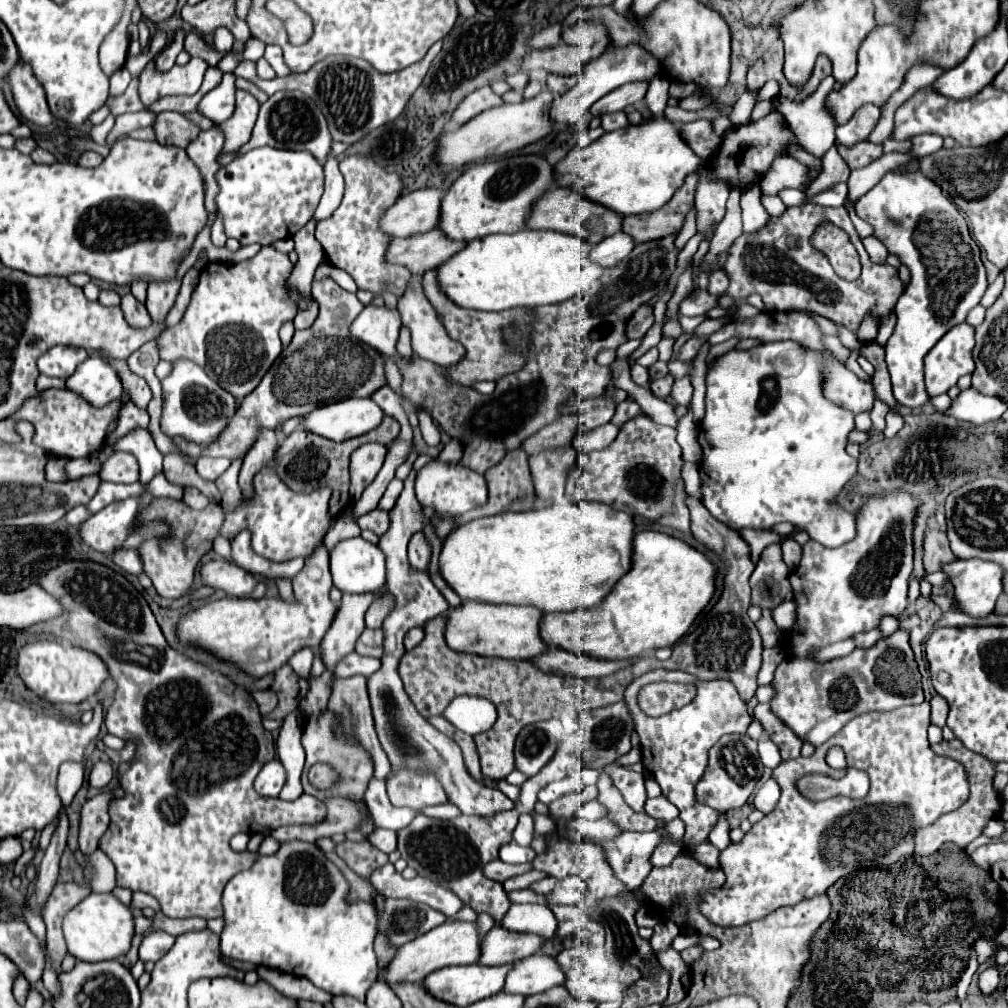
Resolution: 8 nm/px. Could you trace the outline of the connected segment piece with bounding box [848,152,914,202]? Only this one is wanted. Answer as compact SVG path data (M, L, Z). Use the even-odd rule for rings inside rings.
M892 152L892 154L882 154L880 158L876 158L866 168L852 170L850 180L848 180L848 196L850 196L850 200L856 202L860 198L860 194L868 192L874 184L878 184L880 176L884 176L884 172L888 172L888 168L896 168L896 164L904 164L904 160L912 160L912 158L914 156Z

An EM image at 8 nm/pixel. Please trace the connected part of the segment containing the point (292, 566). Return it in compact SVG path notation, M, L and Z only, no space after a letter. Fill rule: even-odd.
M244 530L232 540L232 560L240 564L240 568L248 568L250 572L264 574L266 578L278 578L278 576L294 576L300 568L304 568L304 558L294 558L282 564L274 564L250 548L250 532Z

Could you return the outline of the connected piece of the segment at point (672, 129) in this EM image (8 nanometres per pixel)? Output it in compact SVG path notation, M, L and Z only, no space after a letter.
M660 114L658 118L606 132L590 146L576 146L556 164L556 174L560 176L560 186L568 184L584 198L632 216L664 206L700 164L702 158L680 136L680 130Z

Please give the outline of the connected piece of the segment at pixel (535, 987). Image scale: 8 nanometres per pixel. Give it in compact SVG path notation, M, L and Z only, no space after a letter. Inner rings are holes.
M536 954L528 956L528 960L520 960L514 964L512 972L506 976L504 992L532 996L566 984L566 978L566 972L552 956Z

